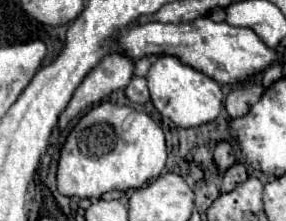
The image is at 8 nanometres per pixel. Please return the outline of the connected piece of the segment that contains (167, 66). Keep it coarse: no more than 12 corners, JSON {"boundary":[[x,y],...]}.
{"boundary":[[173,55],[147,73],[151,101],[177,127],[221,113],[223,93]]}

